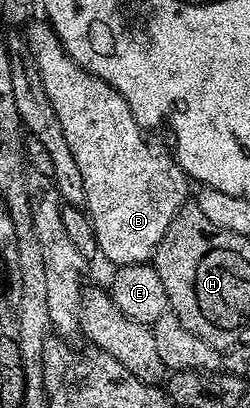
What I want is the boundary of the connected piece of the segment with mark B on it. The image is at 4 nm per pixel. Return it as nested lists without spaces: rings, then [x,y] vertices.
[[[41,21],[35,22],[25,35],[23,34],[23,41],[37,66],[47,99],[50,100],[51,107],[62,124],[63,135],[70,144],[75,163],[82,172],[85,188],[83,205],[85,209],[89,208],[87,217],[91,222],[91,233],[96,240],[96,248],[100,256],[109,260],[114,267],[146,264],[186,200],[184,197],[187,178],[172,156],[160,157],[149,150],[149,145],[145,142],[146,134],[137,124],[135,115],[131,115],[131,107],[127,107],[127,103],[102,77],[89,73],[73,62],[65,54],[65,48],[53,32],[52,25]]]

